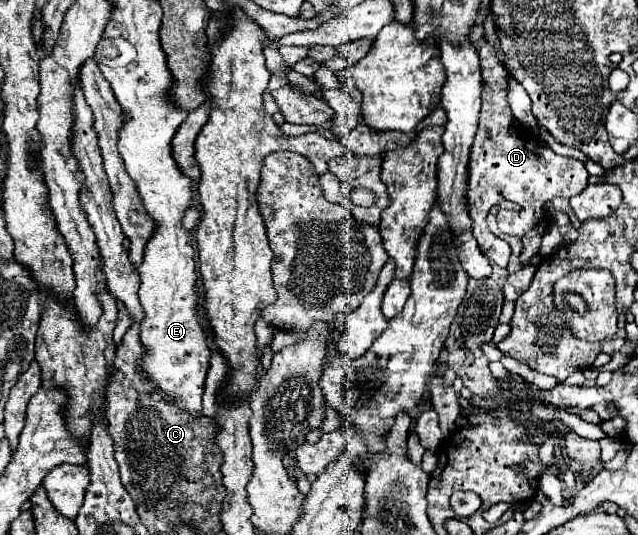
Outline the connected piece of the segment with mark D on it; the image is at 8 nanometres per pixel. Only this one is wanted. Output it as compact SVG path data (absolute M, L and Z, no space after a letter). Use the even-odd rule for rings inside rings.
M487 40L473 42L473 48L479 56L481 76L483 76L483 92L481 92L481 114L479 114L479 130L471 148L471 162L469 162L469 202L471 202L471 218L475 222L473 234L477 238L479 250L489 258L489 262L497 264L499 268L507 268L511 248L496 237L487 226L489 210L499 204L501 200L517 202L521 208L531 210L535 216L543 212L545 202L553 198L573 198L587 186L587 170L581 160L565 158L555 154L553 150L540 146L538 140L529 132L513 132L517 122L507 106L507 72L497 58L497 50Z

